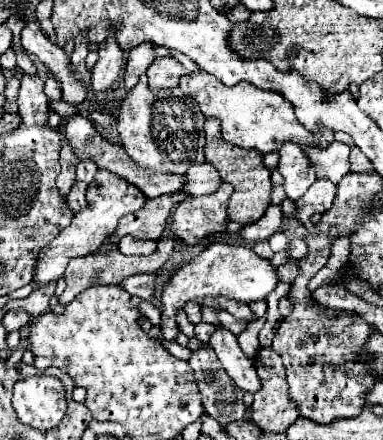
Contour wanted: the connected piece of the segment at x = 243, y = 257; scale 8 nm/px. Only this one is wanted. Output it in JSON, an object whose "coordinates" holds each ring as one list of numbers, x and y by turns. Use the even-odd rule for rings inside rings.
{"coordinates":[[212,243,206,251,194,257,190,263,182,265,176,275,170,279,168,287,162,291,162,333,166,339,176,339,176,311,184,307,190,299,204,297,230,297,242,303,252,303,266,299,278,285,278,269,268,261,258,257,250,247,228,245,228,243]]}

